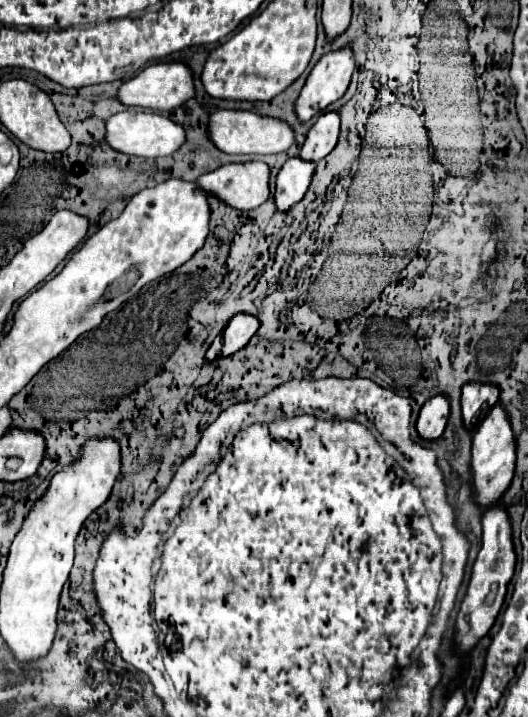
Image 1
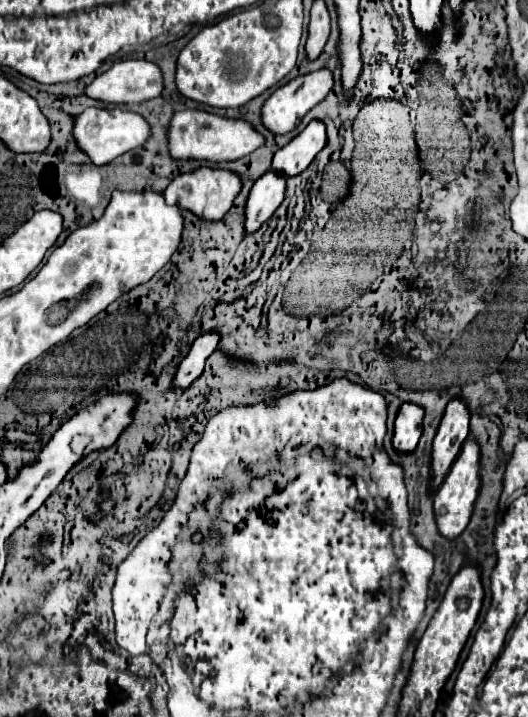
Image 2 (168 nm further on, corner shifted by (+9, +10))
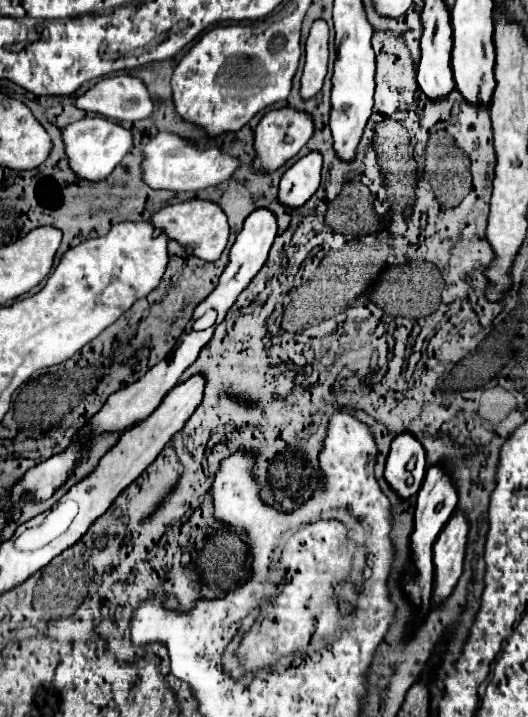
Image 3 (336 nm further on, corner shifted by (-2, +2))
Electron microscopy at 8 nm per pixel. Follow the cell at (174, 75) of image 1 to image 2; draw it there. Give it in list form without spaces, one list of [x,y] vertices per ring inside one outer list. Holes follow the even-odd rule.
[[[123,60],[99,74],[85,94],[109,104],[139,104],[161,96],[163,74],[155,62]]]

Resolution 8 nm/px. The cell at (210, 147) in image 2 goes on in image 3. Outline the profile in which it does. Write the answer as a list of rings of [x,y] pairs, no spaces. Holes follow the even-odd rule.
[[[156,134],[144,148],[142,148],[142,180],[152,190],[172,190],[172,192],[196,192],[208,186],[218,186],[220,182],[228,180],[236,168],[238,160],[230,154],[224,154],[218,148],[200,148],[190,146],[176,134]]]

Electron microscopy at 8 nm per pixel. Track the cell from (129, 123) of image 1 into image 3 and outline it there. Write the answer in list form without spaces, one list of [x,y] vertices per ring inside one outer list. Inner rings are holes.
[[[94,116],[94,118],[82,118],[66,128],[62,128],[62,142],[64,142],[64,154],[68,158],[70,170],[80,178],[80,180],[104,180],[110,176],[114,166],[124,158],[124,154],[132,148],[132,134],[122,128],[120,124]]]

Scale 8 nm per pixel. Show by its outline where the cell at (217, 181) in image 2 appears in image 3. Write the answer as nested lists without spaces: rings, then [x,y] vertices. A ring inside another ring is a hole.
[[[186,200],[180,204],[172,204],[166,206],[162,210],[158,210],[156,214],[150,216],[152,226],[156,226],[156,234],[166,234],[166,238],[176,240],[180,246],[184,246],[184,250],[200,260],[206,262],[216,262],[220,258],[220,254],[226,248],[228,242],[228,234],[230,234],[230,226],[226,220],[226,214],[220,210],[218,204],[208,202],[208,200]]]

